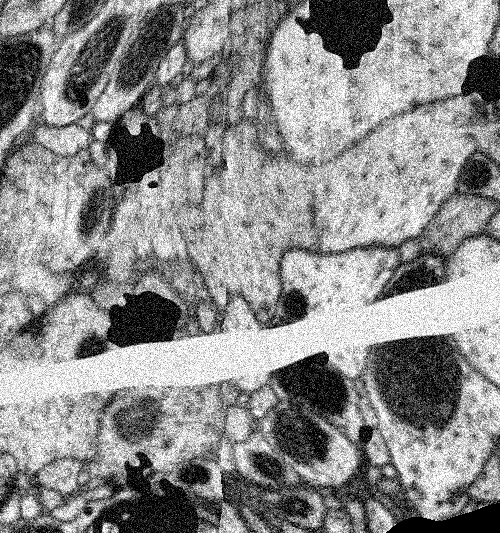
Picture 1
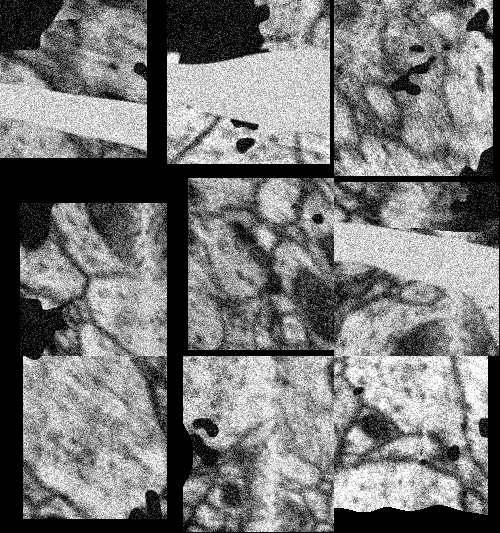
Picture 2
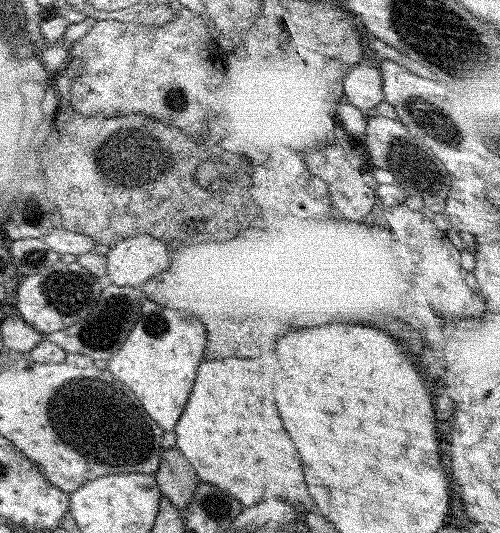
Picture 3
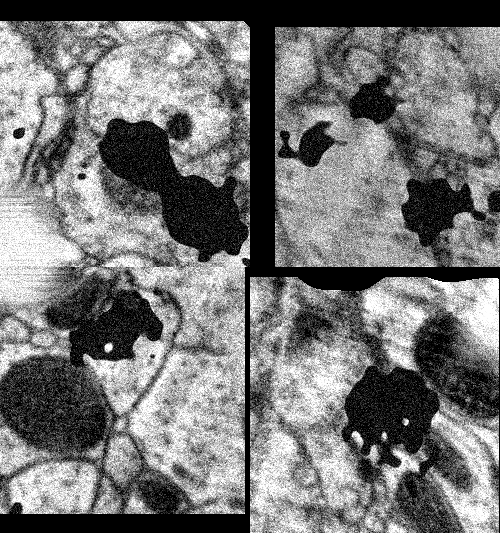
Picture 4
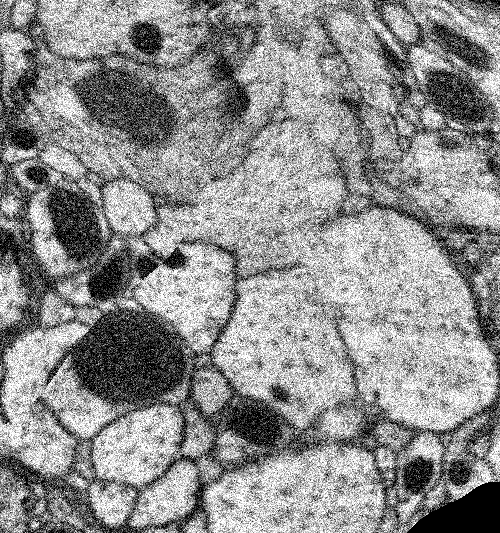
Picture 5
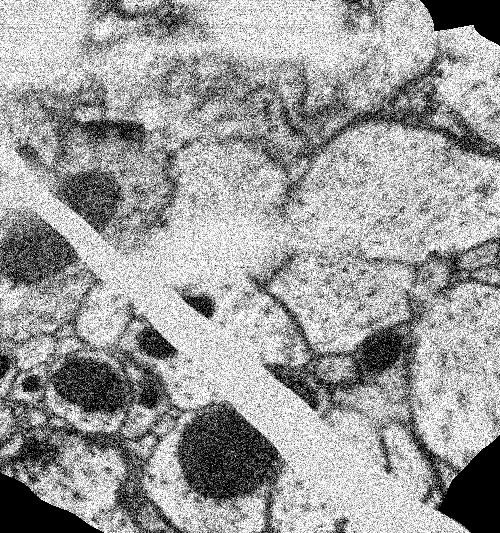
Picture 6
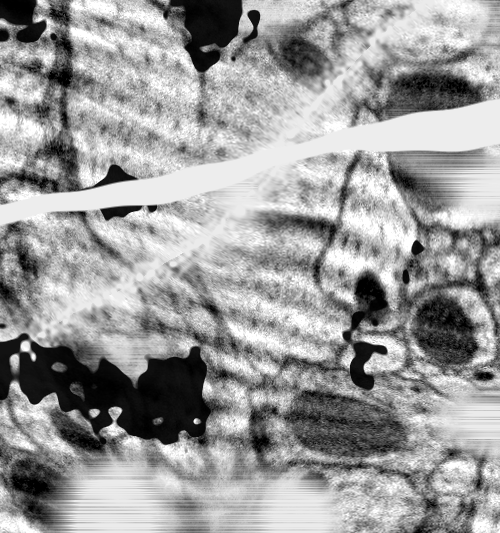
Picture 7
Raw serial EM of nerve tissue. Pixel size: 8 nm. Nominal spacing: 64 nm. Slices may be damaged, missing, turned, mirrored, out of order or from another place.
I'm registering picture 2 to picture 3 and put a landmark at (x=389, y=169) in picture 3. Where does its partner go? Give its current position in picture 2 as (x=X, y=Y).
(x=291, y=295)

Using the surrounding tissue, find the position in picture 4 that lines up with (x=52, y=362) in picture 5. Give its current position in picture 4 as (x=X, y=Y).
(x=3, y=372)

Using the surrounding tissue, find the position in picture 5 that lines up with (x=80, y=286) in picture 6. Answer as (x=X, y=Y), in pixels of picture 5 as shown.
(x=122, y=167)

